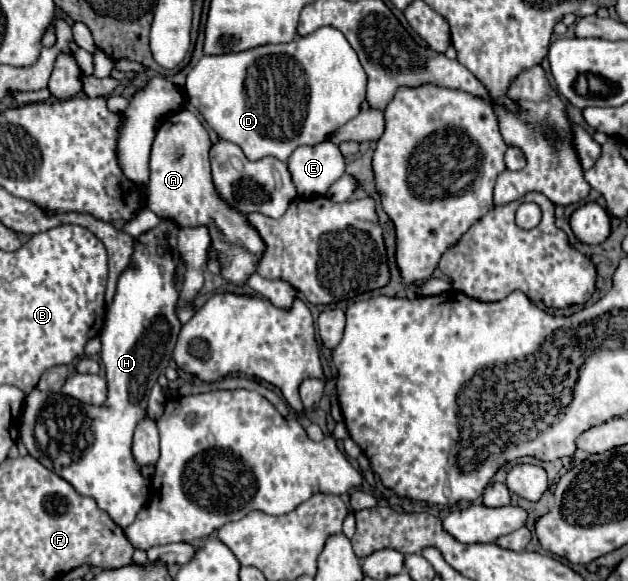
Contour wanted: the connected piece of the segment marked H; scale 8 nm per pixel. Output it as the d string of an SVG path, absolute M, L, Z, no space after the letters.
M170 221L160 223L152 231L142 233L134 239L134 253L130 265L122 271L116 285L116 295L106 313L106 325L102 329L102 363L108 379L108 401L102 407L80 403L64 393L44 393L34 389L24 399L24 411L20 415L20 441L32 457L36 457L44 467L66 479L80 495L94 497L98 507L110 515L110 519L126 529L134 523L138 511L146 501L146 479L140 475L140 469L132 457L132 435L136 423L144 417L150 383L166 369L170 361L172 347L176 343L178 331L182 327L176 309L180 301L180 289L176 283L176 265L178 265L178 227Z

